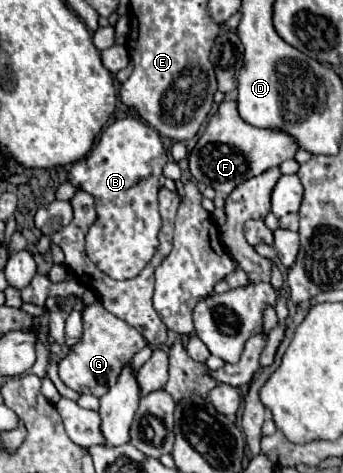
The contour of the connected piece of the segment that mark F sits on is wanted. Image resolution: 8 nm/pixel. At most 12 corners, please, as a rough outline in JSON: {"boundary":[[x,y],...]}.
{"boundary":[[225,100],[191,150],[197,182],[231,194],[293,158],[289,134]]}

